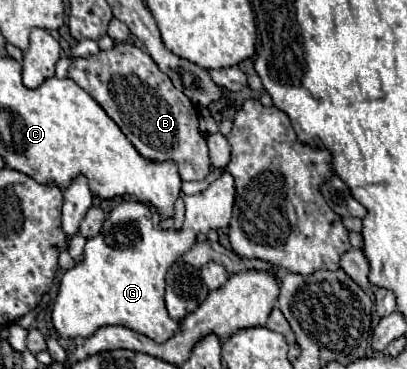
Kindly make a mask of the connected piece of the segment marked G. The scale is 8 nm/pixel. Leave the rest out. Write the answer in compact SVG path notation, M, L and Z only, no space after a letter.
M229 171L221 173L203 193L197 193L193 197L185 197L185 223L181 231L157 231L151 223L149 205L133 199L121 201L105 219L105 233L101 233L93 239L87 239L85 245L85 259L83 263L75 265L73 269L65 271L57 299L53 303L53 325L61 337L89 337L103 325L123 325L129 327L141 335L147 335L149 339L157 343L169 341L173 335L179 333L179 323L169 317L163 301L165 291L165 273L173 265L175 259L179 259L191 245L195 243L197 233L207 233L209 229L221 229L227 227L231 221L231 209L235 203L235 179Z

